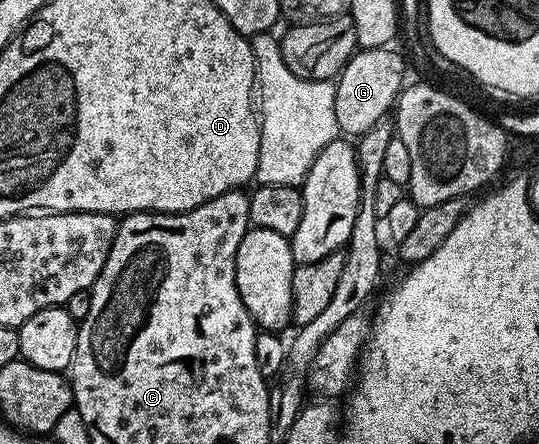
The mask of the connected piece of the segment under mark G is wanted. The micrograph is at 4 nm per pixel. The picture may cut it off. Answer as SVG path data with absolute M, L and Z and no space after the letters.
M395 48L360 49L345 63L335 78L336 86L336 127L349 133L352 139L370 131L374 123L385 120L393 112L396 100L400 98L400 57Z

